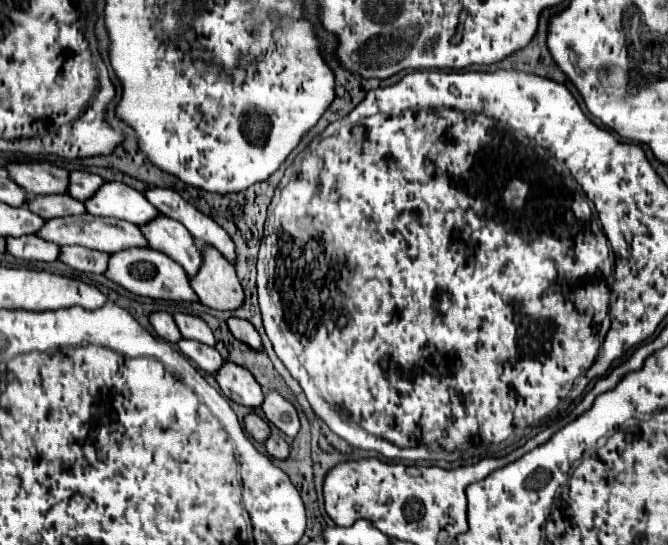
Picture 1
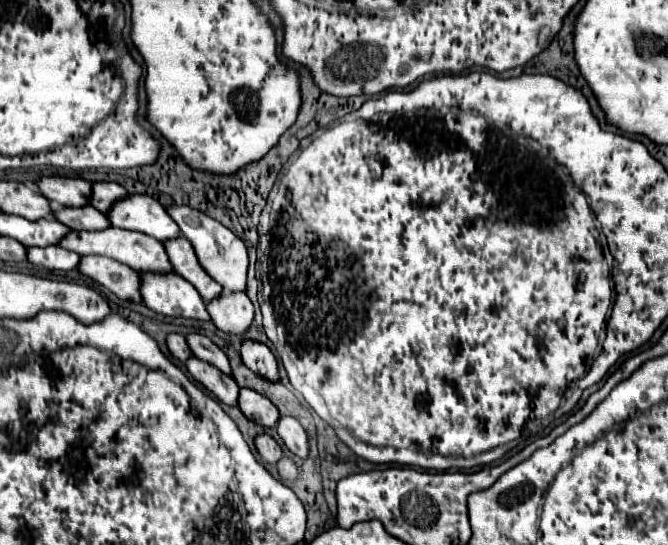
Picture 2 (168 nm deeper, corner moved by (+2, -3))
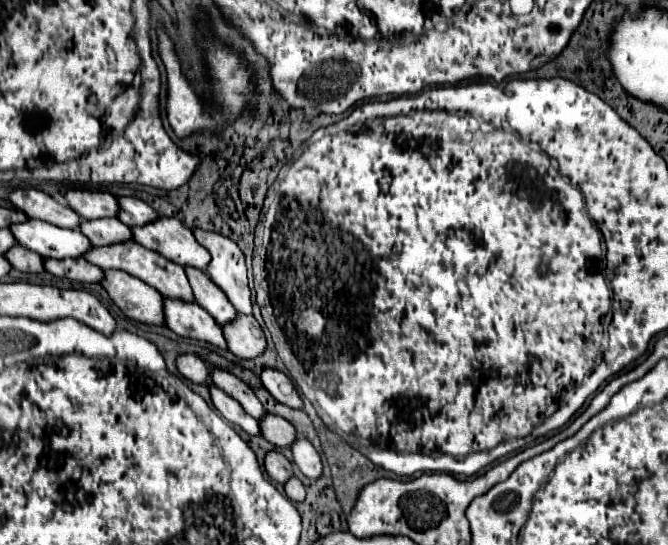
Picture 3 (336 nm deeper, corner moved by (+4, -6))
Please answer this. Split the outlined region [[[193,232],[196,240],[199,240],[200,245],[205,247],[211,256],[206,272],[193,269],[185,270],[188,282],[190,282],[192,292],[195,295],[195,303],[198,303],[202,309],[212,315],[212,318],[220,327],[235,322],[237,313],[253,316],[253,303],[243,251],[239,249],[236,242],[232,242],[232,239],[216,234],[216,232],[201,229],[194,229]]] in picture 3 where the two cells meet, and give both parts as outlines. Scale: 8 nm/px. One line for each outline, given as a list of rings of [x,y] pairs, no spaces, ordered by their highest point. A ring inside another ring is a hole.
[[[193,230],[196,240],[211,256],[206,273],[224,291],[237,313],[252,315],[252,298],[245,256],[236,242],[216,232]]]
[[[186,269],[185,273],[195,295],[195,303],[212,315],[220,327],[235,322],[236,308],[232,306],[224,291],[208,277],[206,272]]]

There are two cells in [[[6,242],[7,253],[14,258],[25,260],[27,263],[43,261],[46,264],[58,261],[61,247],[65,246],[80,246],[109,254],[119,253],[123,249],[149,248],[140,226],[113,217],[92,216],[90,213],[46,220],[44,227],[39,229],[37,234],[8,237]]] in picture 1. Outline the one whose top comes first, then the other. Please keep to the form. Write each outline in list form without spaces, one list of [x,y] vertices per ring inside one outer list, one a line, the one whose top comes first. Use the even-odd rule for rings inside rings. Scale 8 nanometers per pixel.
[[[90,213],[46,220],[44,227],[38,230],[37,235],[46,241],[60,245],[60,247],[80,246],[109,254],[119,253],[123,249],[149,248],[140,226],[113,217],[92,216]]]
[[[23,235],[23,237],[8,237],[7,253],[19,260],[29,262],[43,261],[46,264],[59,260],[61,247],[40,238],[39,235]]]

